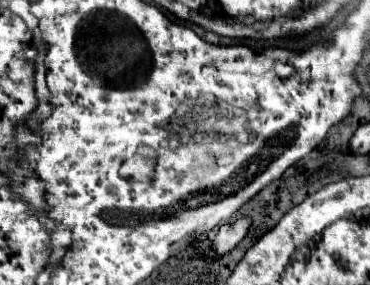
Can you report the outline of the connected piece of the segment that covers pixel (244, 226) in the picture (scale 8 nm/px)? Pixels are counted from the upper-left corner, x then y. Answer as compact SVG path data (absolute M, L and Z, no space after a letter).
M240 216L234 222L228 222L228 224L220 226L218 236L214 240L214 250L218 254L226 254L228 250L232 250L246 236L250 224L252 224L250 216Z

